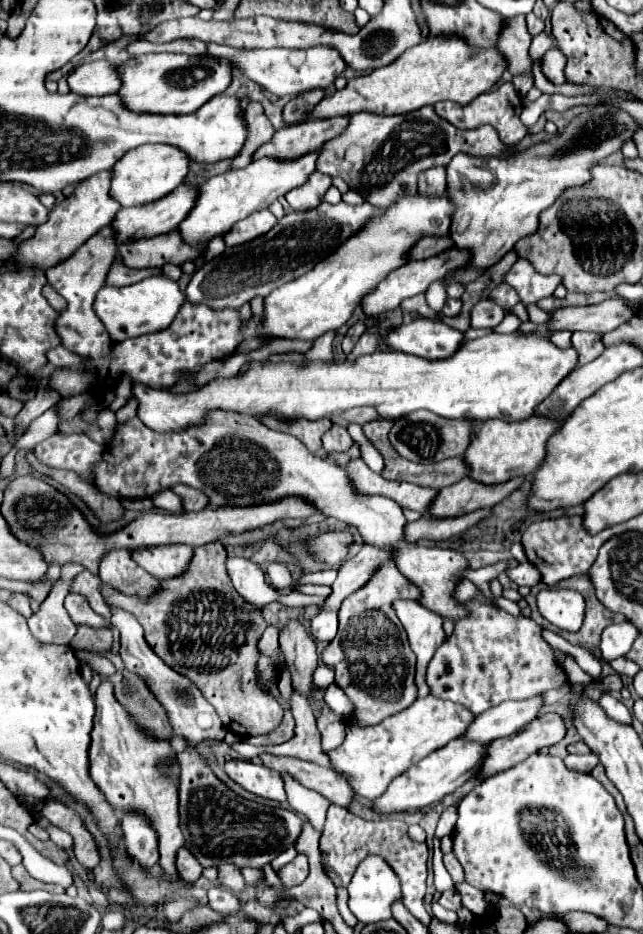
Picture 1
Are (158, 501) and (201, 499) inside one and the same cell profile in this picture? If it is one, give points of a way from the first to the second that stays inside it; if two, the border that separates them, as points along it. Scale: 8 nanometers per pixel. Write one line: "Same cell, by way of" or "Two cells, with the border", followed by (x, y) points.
Two cells, with the border (171, 489), (175, 494), (177, 494), (177, 496), (181, 497), (181, 510)

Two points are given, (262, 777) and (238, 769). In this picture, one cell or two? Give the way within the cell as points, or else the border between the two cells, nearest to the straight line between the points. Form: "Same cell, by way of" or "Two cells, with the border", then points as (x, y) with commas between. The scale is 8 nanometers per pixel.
Same cell, by way of (258, 769)

